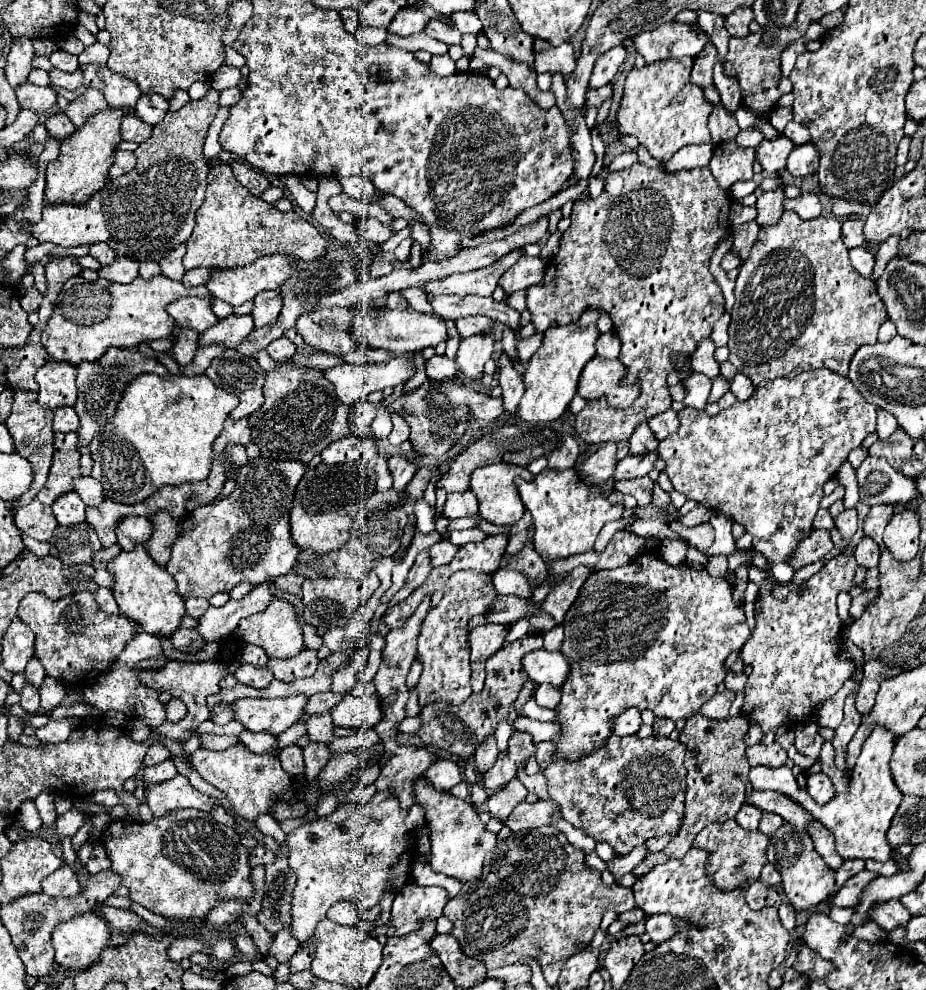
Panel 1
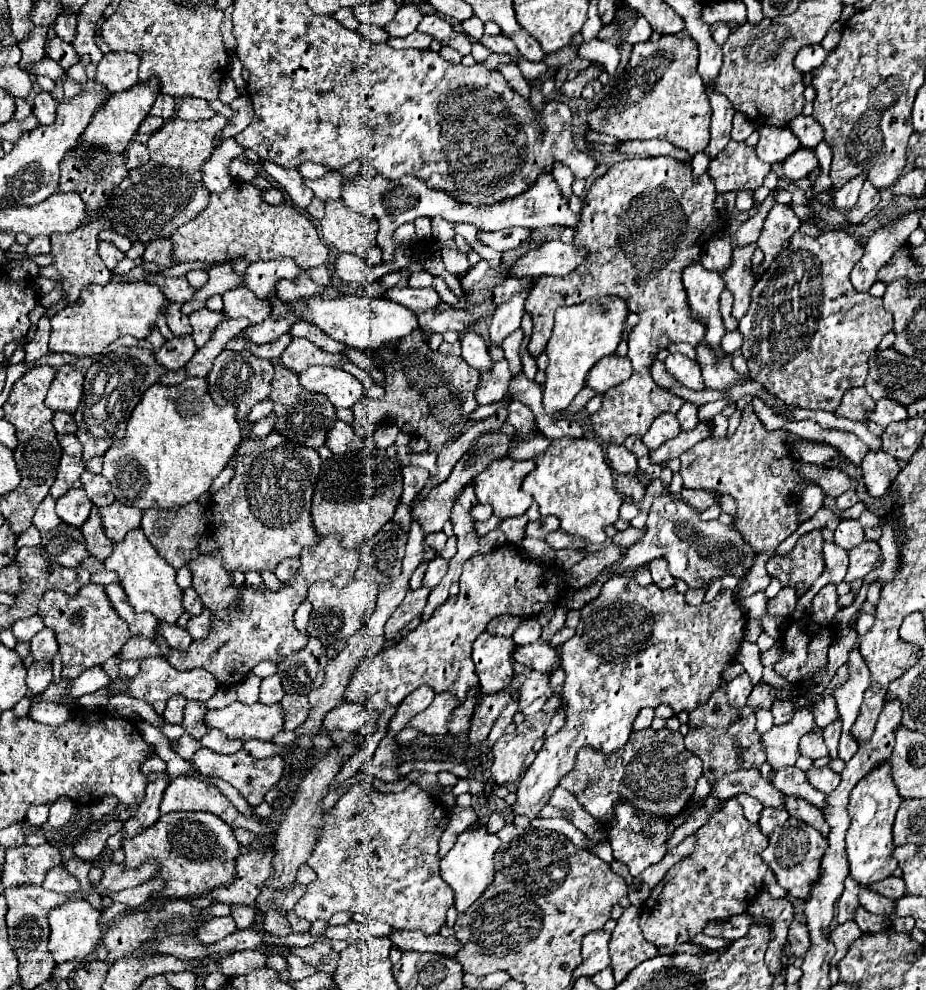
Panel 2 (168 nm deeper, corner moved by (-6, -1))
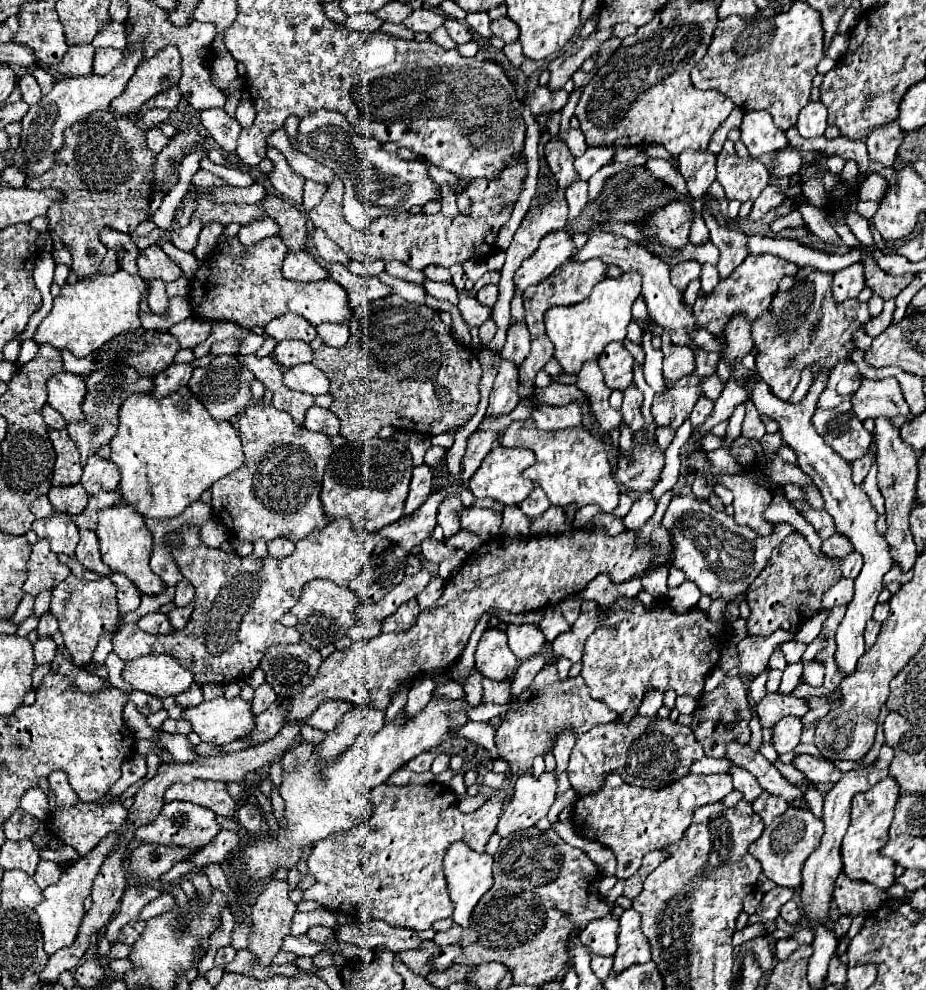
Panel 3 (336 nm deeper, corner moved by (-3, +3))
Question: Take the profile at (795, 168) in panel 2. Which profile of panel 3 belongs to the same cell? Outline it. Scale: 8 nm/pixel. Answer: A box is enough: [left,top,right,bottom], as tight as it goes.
[773,147,801,177]

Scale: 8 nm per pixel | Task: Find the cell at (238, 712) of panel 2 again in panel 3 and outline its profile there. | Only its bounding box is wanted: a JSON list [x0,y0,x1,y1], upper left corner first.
[183,697,255,745]

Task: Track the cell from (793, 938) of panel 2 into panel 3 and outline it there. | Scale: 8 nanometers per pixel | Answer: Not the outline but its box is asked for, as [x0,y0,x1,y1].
[781,901,801,927]

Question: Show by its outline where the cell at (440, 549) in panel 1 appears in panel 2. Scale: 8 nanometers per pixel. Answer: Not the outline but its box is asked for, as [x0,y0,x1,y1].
[422,557,448,589]

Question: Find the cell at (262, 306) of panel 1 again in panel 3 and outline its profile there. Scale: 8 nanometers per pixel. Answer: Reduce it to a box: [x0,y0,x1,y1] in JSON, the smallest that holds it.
[283,251,329,281]

